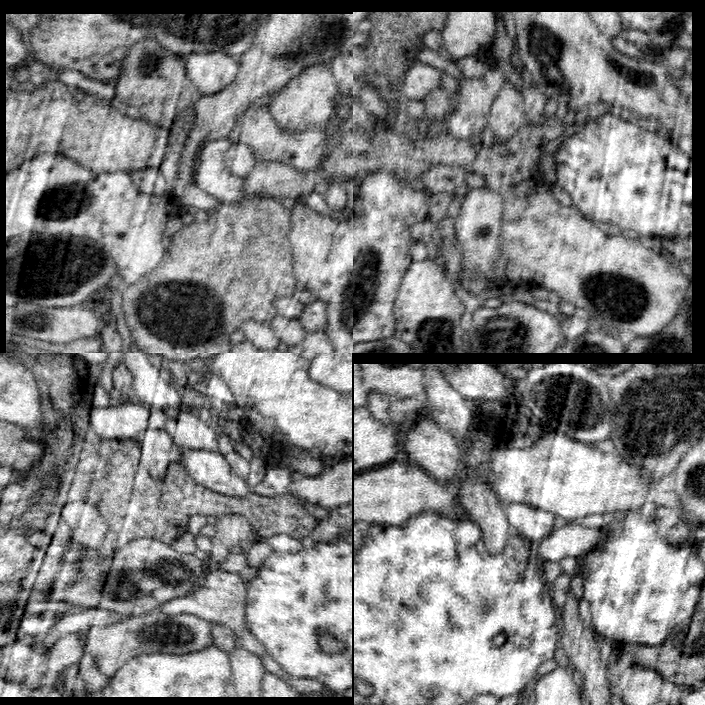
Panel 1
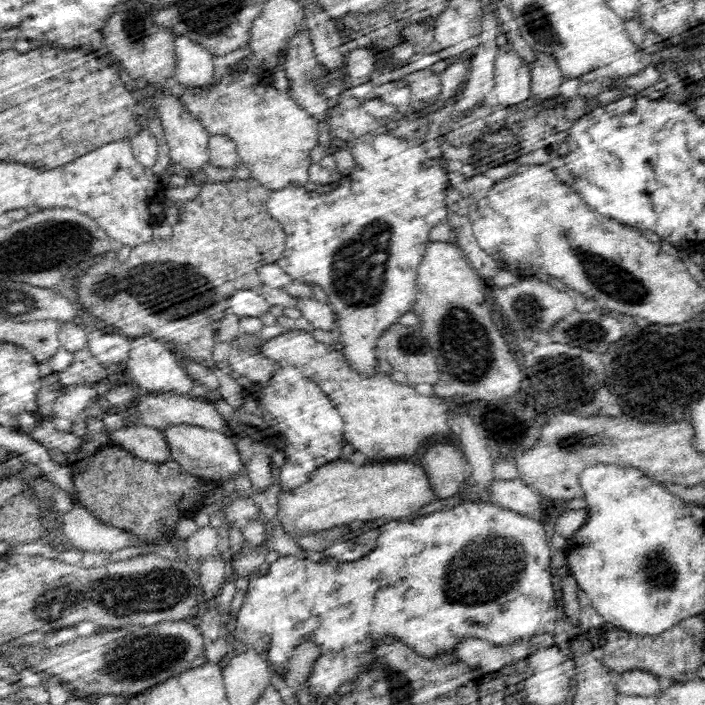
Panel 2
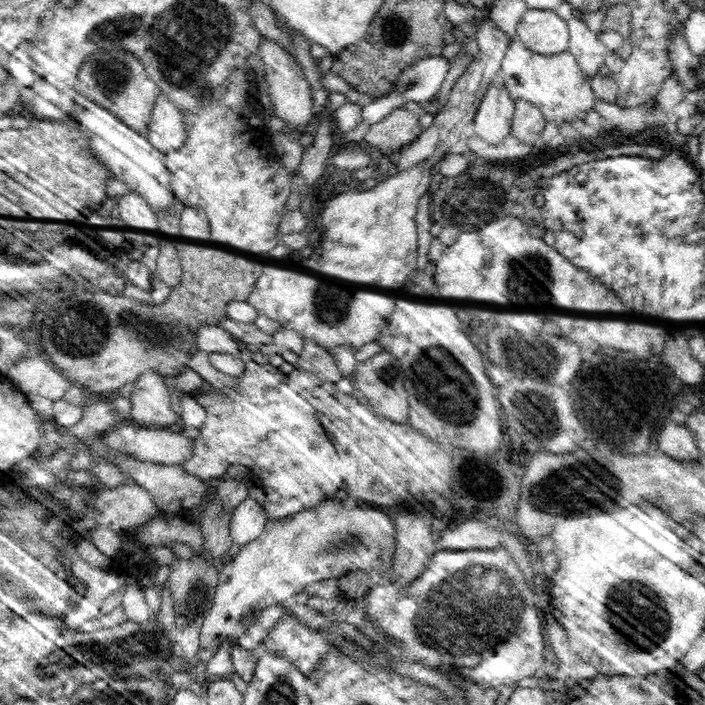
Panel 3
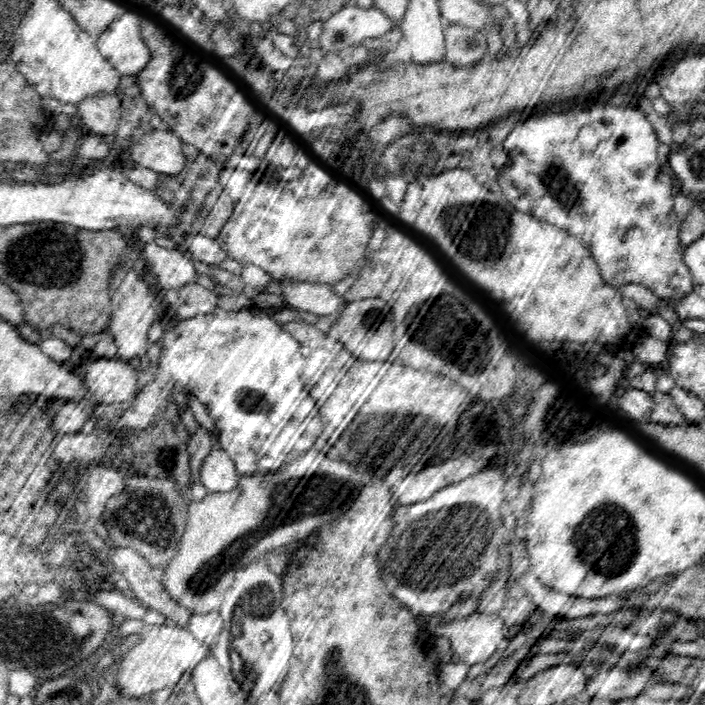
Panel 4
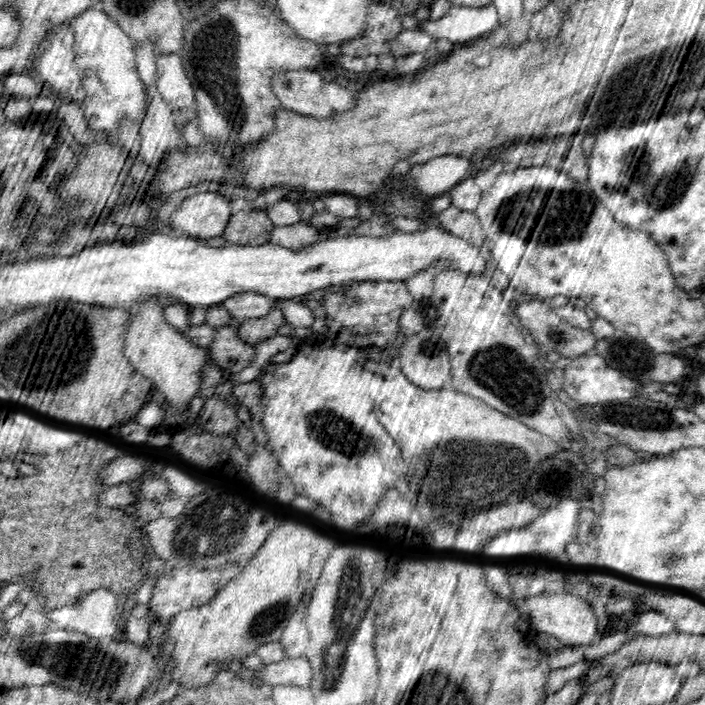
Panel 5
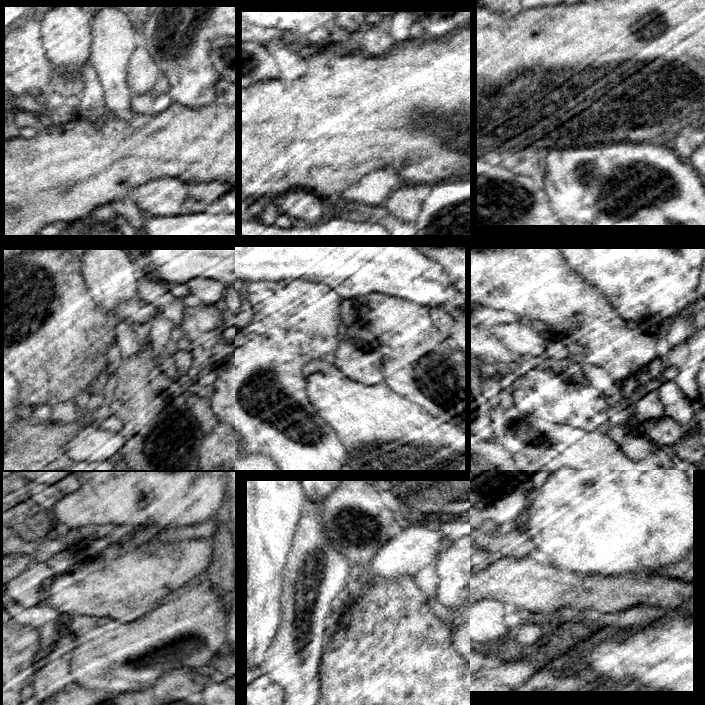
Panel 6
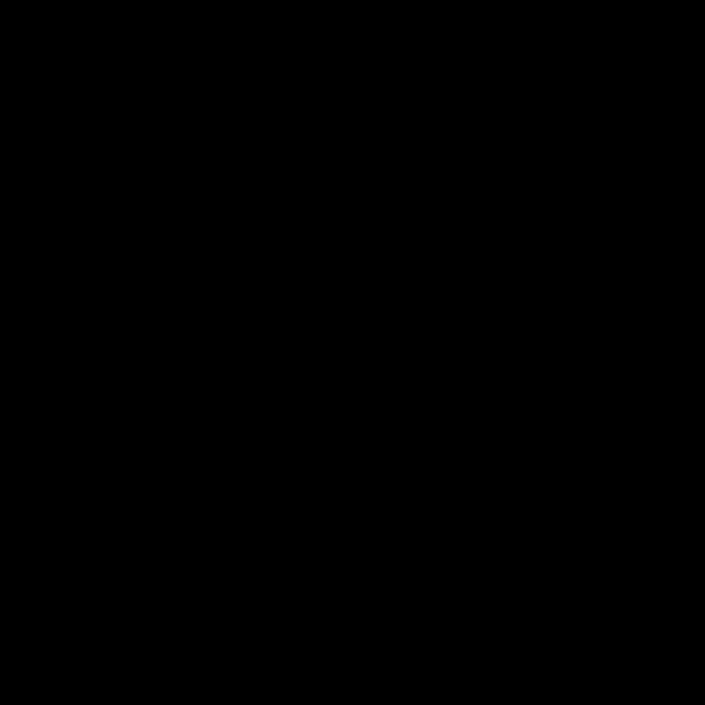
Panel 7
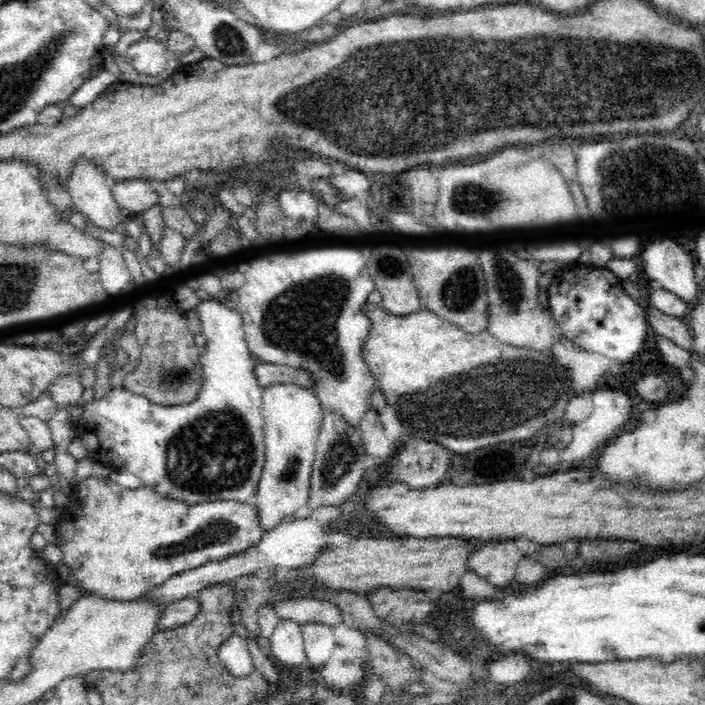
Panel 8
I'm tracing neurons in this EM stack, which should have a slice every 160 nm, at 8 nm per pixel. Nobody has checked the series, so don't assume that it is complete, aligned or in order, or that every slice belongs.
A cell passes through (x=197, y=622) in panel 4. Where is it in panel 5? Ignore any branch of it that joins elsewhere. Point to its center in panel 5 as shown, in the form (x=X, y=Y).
(x=295, y=640)

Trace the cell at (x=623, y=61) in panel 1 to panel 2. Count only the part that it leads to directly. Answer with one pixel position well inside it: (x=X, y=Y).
(x=590, y=42)

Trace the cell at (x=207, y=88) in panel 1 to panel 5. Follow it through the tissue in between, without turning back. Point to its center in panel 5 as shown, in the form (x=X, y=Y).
(x=173, y=85)

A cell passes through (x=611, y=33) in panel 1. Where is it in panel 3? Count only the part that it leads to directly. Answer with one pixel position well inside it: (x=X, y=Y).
(x=591, y=54)

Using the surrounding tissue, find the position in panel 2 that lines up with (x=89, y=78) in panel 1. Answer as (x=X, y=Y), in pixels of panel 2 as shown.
(x=78, y=57)

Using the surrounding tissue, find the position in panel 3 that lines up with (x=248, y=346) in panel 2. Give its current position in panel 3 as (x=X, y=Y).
(x=238, y=390)

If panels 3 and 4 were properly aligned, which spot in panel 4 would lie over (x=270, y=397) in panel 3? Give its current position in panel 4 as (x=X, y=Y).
(x=238, y=348)

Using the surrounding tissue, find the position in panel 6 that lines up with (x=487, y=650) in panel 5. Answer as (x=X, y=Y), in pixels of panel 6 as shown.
(x=432, y=681)

